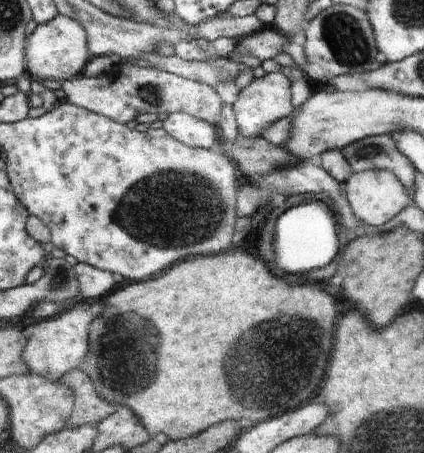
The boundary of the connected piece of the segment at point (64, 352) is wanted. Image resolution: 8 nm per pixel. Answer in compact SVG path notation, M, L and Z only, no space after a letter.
M99 298L91 302L80 303L53 318L38 320L27 330L27 347L23 352L23 358L29 365L30 372L58 382L66 372L84 364L90 353L90 333L88 331L90 331L92 319L97 318L104 307L105 301Z

